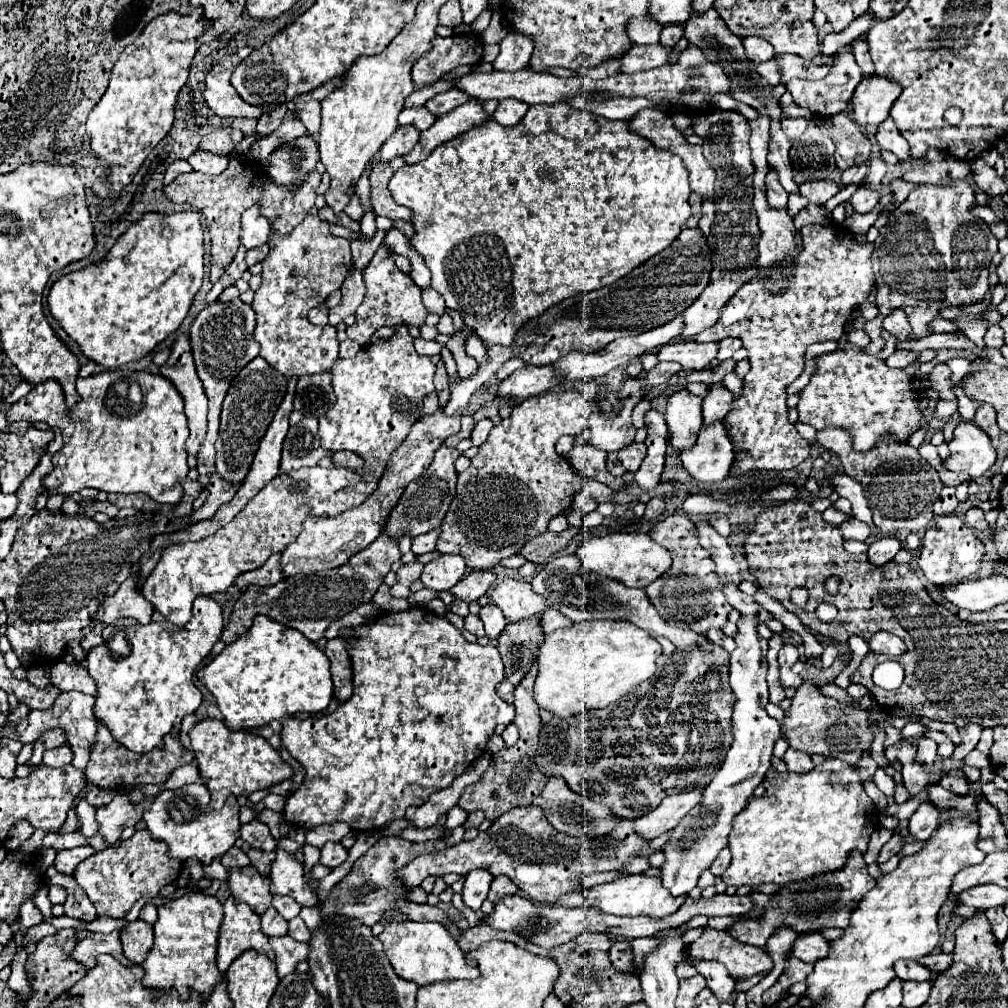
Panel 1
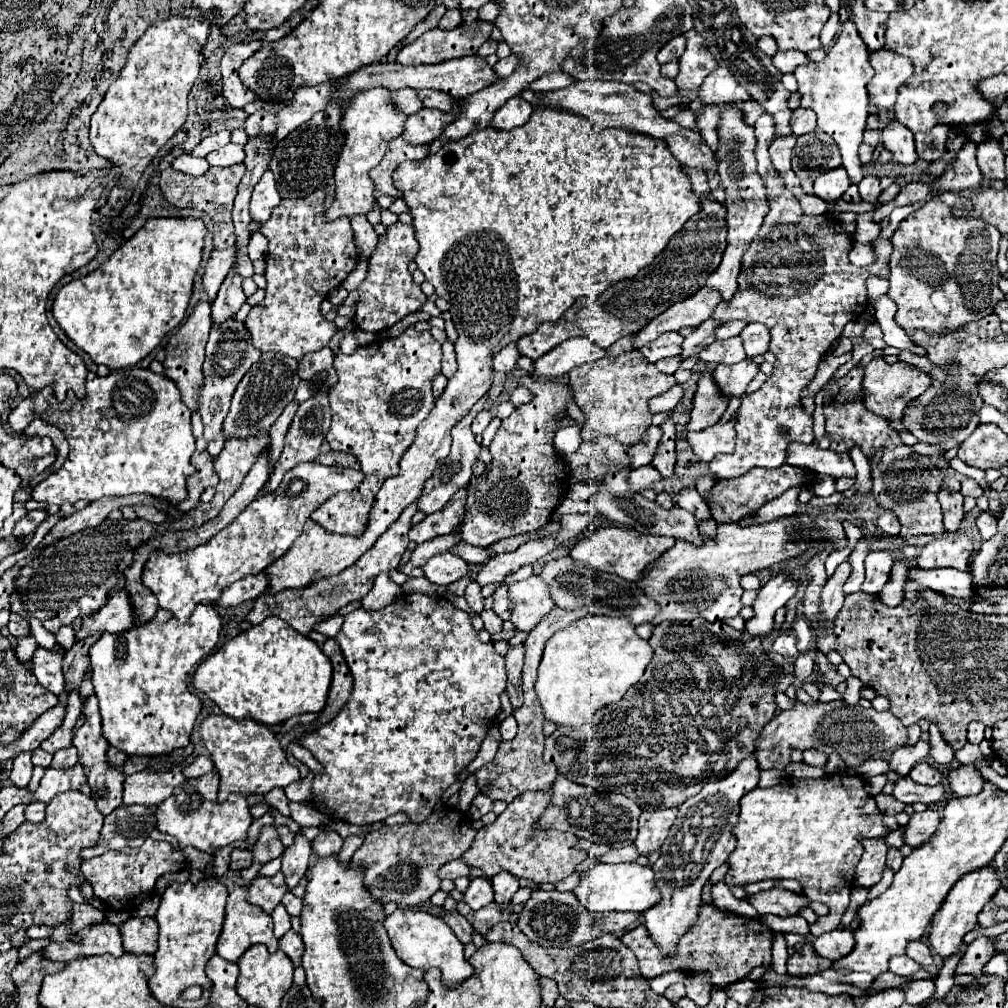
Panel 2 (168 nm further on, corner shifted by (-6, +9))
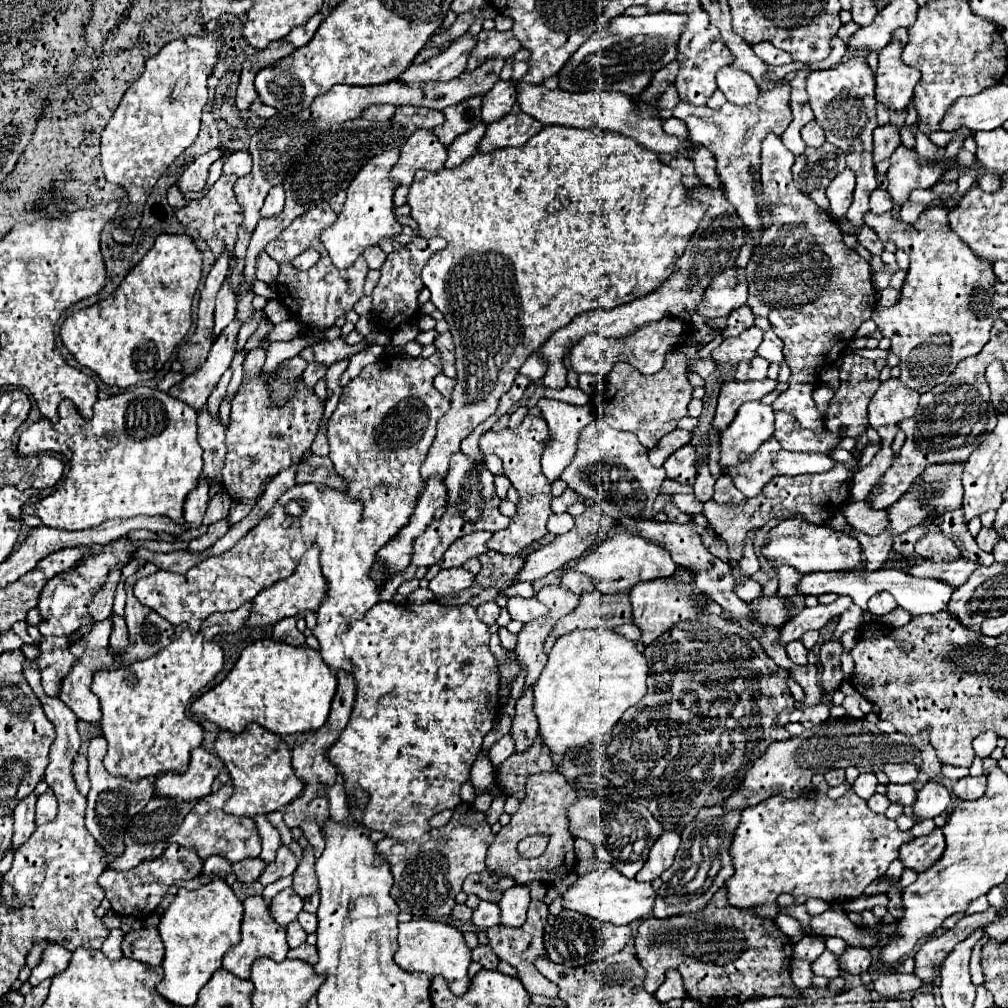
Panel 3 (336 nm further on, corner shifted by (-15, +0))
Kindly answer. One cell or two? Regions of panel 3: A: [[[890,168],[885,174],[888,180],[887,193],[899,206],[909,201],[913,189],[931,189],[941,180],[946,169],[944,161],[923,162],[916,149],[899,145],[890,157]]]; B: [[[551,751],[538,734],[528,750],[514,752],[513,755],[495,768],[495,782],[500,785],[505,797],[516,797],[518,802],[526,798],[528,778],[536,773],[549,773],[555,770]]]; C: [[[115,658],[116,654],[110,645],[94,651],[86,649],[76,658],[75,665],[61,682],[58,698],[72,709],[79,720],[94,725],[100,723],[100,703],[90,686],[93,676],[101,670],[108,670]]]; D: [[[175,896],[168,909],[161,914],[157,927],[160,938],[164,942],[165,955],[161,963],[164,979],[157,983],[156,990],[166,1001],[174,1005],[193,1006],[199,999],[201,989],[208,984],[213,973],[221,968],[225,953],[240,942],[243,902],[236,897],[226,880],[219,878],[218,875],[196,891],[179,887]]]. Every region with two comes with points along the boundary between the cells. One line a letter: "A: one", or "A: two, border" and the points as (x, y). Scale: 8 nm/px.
A: one
B: one
C: one
D: one

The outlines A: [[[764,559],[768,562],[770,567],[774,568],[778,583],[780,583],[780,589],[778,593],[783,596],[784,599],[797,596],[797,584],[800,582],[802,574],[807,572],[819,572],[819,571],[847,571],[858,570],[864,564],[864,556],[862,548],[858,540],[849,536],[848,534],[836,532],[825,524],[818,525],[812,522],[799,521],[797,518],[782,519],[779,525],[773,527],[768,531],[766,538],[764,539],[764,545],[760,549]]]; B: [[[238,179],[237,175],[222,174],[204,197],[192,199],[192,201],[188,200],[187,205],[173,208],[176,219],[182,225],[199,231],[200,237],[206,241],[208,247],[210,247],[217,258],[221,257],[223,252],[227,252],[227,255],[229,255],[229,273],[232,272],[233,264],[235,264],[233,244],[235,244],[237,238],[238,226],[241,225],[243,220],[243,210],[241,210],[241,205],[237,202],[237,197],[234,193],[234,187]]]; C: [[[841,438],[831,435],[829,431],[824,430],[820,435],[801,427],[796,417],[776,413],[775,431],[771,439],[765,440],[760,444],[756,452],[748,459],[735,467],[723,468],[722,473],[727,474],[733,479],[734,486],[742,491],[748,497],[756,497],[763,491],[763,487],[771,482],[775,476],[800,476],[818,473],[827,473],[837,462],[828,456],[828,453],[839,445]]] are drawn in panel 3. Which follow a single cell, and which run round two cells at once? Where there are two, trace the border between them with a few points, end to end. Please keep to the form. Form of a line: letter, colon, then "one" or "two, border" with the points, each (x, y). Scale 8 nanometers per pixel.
A: two, border (774, 568), (779, 563), (782, 563), (802, 573)
B: one
C: two, border (773, 436), (785, 450), (827, 453)

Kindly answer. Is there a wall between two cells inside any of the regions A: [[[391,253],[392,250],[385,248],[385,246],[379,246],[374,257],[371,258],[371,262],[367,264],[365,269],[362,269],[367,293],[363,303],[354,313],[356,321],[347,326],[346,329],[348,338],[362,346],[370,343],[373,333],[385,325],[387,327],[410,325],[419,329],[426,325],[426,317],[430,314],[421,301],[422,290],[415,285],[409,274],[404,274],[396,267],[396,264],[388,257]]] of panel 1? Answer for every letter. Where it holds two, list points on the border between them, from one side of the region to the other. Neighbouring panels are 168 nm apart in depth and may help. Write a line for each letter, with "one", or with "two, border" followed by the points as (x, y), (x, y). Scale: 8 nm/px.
A: one

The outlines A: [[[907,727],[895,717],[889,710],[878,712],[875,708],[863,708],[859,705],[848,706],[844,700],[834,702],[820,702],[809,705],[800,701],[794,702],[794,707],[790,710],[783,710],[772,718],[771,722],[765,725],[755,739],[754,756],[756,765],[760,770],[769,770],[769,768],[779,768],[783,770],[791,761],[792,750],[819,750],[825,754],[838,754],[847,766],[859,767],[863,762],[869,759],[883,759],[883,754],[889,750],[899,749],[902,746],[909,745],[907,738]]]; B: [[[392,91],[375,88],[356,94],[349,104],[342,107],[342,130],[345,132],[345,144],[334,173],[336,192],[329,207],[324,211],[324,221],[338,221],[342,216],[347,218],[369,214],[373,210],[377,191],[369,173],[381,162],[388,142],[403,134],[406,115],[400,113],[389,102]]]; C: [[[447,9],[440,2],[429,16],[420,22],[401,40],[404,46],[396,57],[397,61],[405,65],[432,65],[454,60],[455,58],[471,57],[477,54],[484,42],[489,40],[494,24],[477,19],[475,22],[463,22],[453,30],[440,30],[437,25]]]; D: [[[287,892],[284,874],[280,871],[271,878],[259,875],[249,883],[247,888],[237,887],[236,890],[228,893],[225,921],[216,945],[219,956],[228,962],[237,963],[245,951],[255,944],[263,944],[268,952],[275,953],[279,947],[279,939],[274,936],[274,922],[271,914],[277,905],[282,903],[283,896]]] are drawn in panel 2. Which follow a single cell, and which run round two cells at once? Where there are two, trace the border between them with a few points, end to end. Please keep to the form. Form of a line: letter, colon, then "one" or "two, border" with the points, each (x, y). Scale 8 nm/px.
A: one
B: one
C: two, border (437, 27), (426, 30), (404, 46)
D: two, border (247, 888), (245, 898), (270, 915)

